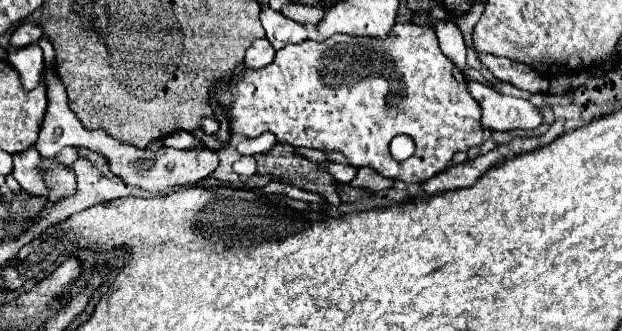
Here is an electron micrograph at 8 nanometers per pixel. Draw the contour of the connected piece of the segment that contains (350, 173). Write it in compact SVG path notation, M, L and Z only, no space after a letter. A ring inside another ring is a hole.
M329 162L329 164L323 164L323 166L341 184L349 184L357 176L357 168L353 168L353 166L343 166L343 164L337 164L337 162Z

